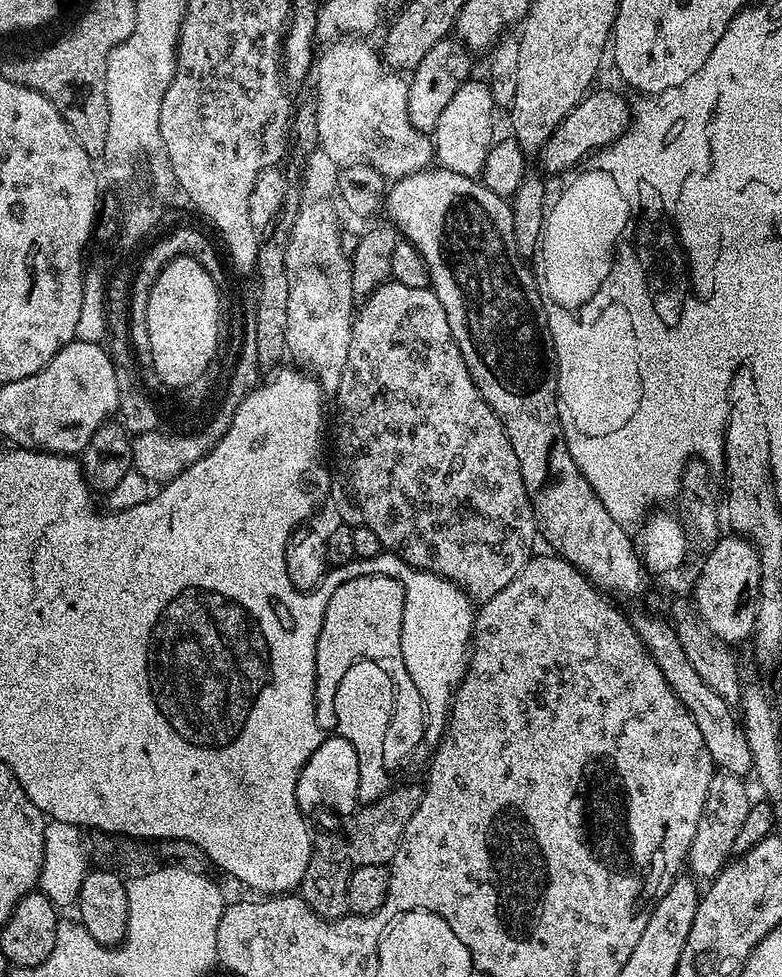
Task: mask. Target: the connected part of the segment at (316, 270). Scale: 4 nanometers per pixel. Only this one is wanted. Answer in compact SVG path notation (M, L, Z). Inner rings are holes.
M320 200L314 205L301 205L299 207L300 213L297 214L292 224L292 234L288 234L286 243L288 249L286 250L286 274L290 278L290 291L288 295L288 330L286 330L286 349L290 356L294 356L298 361L297 363L303 364L306 362L305 367L313 374L313 377L320 383L321 389L328 394L334 394L341 384L342 371L346 366L346 357L349 354L350 348L350 334L352 333L352 322L356 312L356 297L352 290L352 265L350 263L349 253L344 252L344 244L340 241L340 224L336 221L336 212L332 209L332 200Z

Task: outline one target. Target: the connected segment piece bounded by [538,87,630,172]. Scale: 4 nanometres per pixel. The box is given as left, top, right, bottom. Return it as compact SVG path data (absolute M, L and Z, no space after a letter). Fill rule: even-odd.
M599 88L589 91L580 104L574 106L574 110L570 110L567 118L556 127L543 148L539 149L538 156L546 171L560 172L563 168L572 167L575 169L585 158L591 157L599 149L607 148L628 131L630 104L627 104L618 93L611 92L608 88Z

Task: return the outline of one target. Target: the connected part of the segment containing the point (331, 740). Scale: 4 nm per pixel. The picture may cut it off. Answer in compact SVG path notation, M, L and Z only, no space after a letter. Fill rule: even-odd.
M332 734L319 744L300 772L295 798L301 812L305 814L311 814L318 808L332 808L342 813L342 816L348 816L359 805L363 782L359 755L354 746L346 738Z

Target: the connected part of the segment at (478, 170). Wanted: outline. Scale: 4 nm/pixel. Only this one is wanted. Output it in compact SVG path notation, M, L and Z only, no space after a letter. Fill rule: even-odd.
M477 78L461 83L459 90L442 110L432 133L434 154L437 161L463 176L479 177L483 173L485 160L496 140L494 126L498 110L493 102L491 85Z

